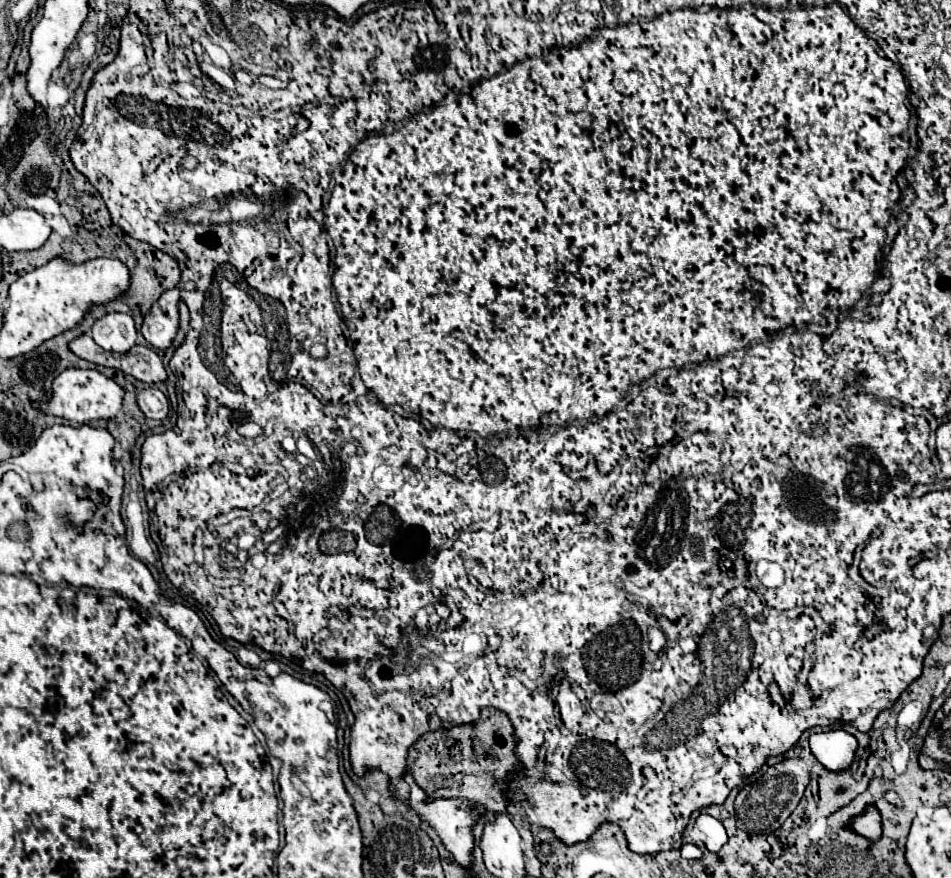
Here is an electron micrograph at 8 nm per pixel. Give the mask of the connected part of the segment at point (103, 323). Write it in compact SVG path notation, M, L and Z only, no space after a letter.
M106 313L92 325L92 339L102 349L130 349L136 333L134 319L126 313Z

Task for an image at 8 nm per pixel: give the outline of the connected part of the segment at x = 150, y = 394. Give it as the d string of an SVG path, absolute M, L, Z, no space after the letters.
M148 387L148 389L138 391L136 401L148 419L164 419L168 415L168 399L156 387Z

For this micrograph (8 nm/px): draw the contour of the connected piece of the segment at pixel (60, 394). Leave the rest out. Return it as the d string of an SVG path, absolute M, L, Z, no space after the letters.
M69 368L63 371L52 383L52 399L48 403L40 403L40 409L64 417L72 423L88 423L92 419L112 419L122 407L124 391L108 377L95 369Z

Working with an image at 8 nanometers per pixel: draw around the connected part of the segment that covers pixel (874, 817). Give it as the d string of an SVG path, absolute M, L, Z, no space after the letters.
M868 807L864 815L860 815L860 817L856 817L856 819L852 821L852 827L854 827L860 835L876 841L876 839L880 839L880 833L882 833L880 813L878 813L874 807Z

